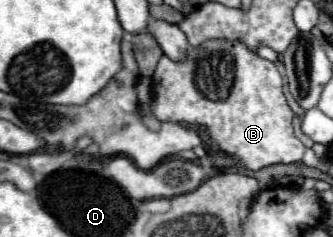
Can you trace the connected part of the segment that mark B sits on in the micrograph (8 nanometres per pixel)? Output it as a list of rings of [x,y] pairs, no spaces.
[[[206,41],[198,47],[190,47],[188,57],[180,63],[170,61],[166,55],[158,61],[152,75],[154,81],[154,115],[160,121],[172,121],[178,125],[198,127],[228,155],[240,161],[242,169],[262,169],[274,163],[298,163],[304,157],[306,147],[294,135],[294,113],[282,93],[282,77],[272,61],[266,61],[246,49],[240,41]]]

